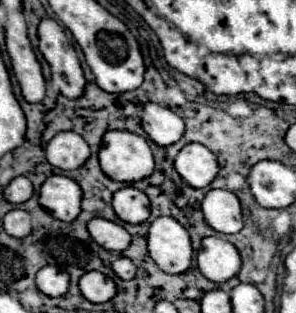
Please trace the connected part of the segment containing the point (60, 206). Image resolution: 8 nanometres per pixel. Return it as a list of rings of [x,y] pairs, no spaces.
[[[54,174],[50,176],[42,186],[40,186],[40,206],[46,208],[54,218],[72,222],[82,210],[80,210],[80,200],[82,200],[82,190],[80,186],[68,178]]]

